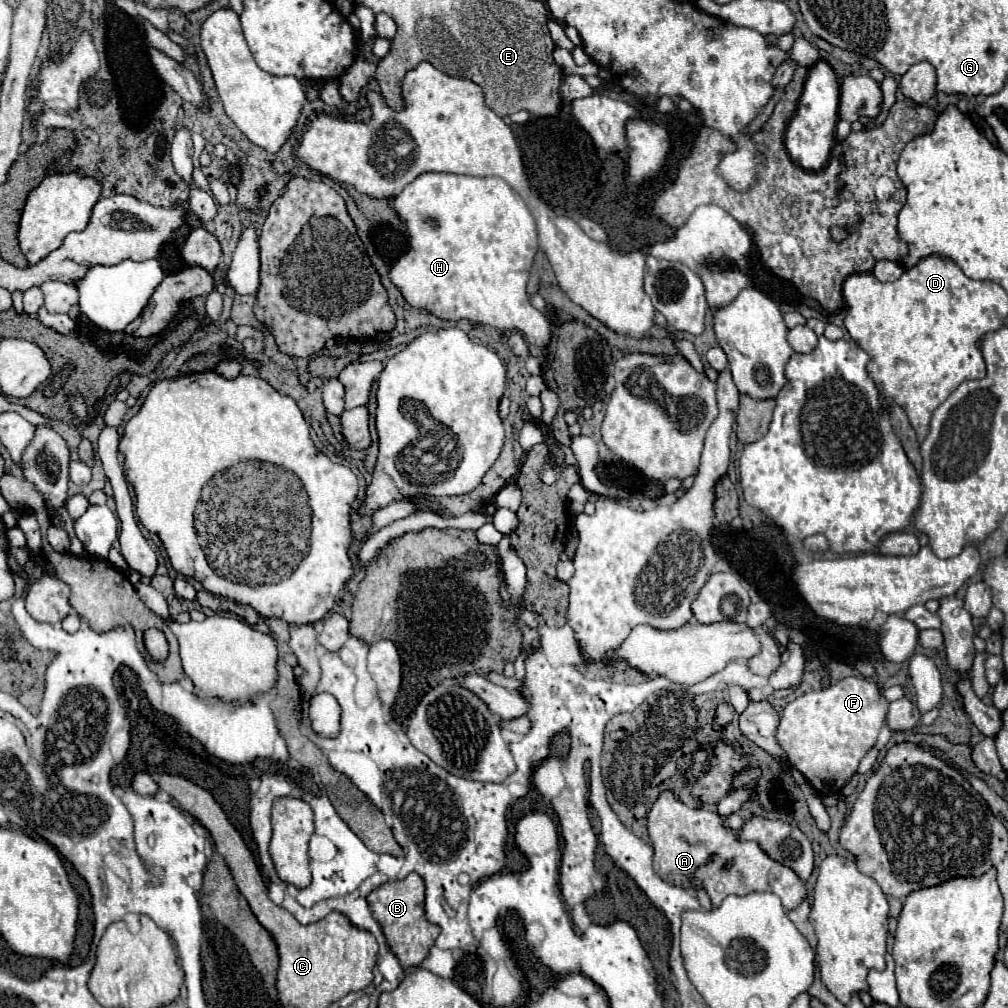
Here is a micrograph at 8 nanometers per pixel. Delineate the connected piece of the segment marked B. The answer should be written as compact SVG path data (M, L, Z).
M410 873L408 877L404 877L400 881L388 881L388 883L380 885L378 889L374 889L368 895L370 911L372 911L374 919L382 925L386 941L392 947L394 955L400 959L400 965L404 969L416 967L428 955L430 947L434 945L434 941L440 933L440 927L426 919L424 891L426 891L426 887L424 887L422 877L418 877L418 873Z

